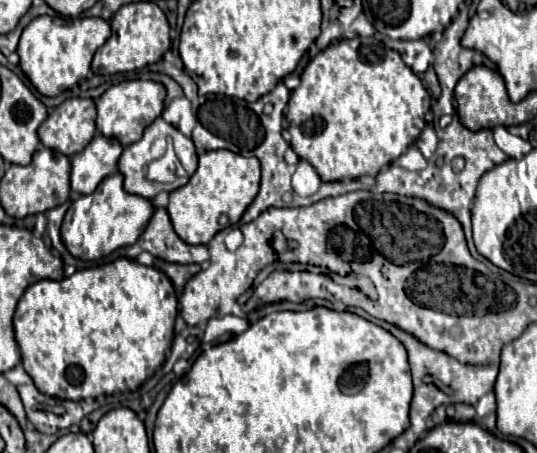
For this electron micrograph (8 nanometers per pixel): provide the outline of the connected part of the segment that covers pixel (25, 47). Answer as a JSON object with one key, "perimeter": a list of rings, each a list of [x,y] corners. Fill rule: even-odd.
{"perimeter":[[[39,16],[39,18],[31,20],[29,26],[21,34],[21,40],[19,40],[19,46],[17,46],[17,54],[21,58],[19,66],[25,72],[25,76],[31,80],[31,84],[37,88],[37,92],[41,92],[43,96],[57,96],[57,94],[73,88],[79,80],[83,80],[89,74],[93,54],[99,46],[105,44],[109,34],[111,34],[111,26],[103,18],[73,18],[73,20],[67,20],[65,16]]]}

